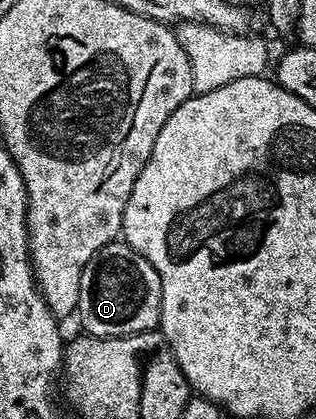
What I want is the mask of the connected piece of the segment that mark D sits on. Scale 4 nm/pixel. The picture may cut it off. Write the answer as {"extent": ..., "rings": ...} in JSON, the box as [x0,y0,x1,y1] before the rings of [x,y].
{"extent":[76,240,162,338],"rings":[[[117,240],[106,244],[99,252],[94,255],[90,260],[90,264],[86,264],[86,268],[82,272],[82,288],[78,292],[78,304],[76,305],[78,311],[78,319],[85,326],[87,333],[94,338],[121,338],[122,336],[130,336],[131,334],[141,334],[147,330],[154,330],[159,327],[160,313],[162,312],[162,284],[160,283],[160,277],[158,272],[154,272],[152,265],[147,262],[143,256],[138,252],[134,252],[134,248],[130,248],[127,242],[123,240]]]}

